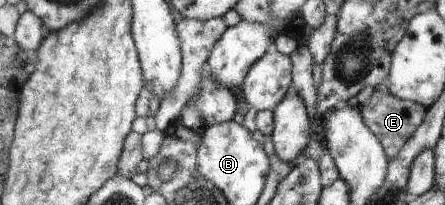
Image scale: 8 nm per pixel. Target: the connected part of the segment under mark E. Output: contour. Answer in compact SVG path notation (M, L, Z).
M383 79L370 98L369 103L360 105L359 111L363 115L363 121L365 125L369 126L369 129L375 134L375 137L379 139L381 145L384 146L385 155L388 157L388 163L391 163L399 153L401 149L405 147L408 140L412 139L415 135L416 129L424 123L424 117L427 115L427 107L417 102L409 100L403 100L399 97L395 97L393 93L389 93L389 87L387 87L387 79Z

